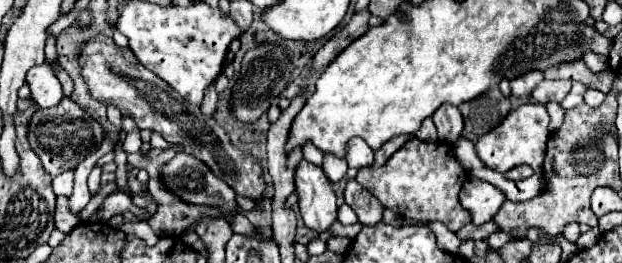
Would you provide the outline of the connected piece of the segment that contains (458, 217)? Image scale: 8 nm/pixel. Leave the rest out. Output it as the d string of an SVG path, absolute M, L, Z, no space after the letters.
M409 135L407 143L393 153L393 157L379 169L361 169L357 173L359 185L371 191L383 207L391 209L399 217L417 221L441 221L451 231L459 231L471 221L469 211L459 203L459 191L465 183L467 171L459 165L453 147L449 143L421 143L415 135Z

